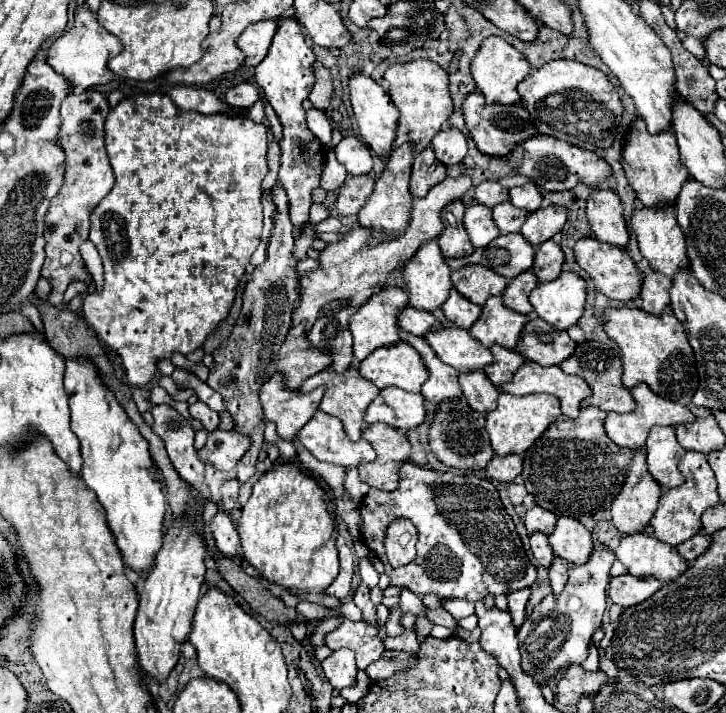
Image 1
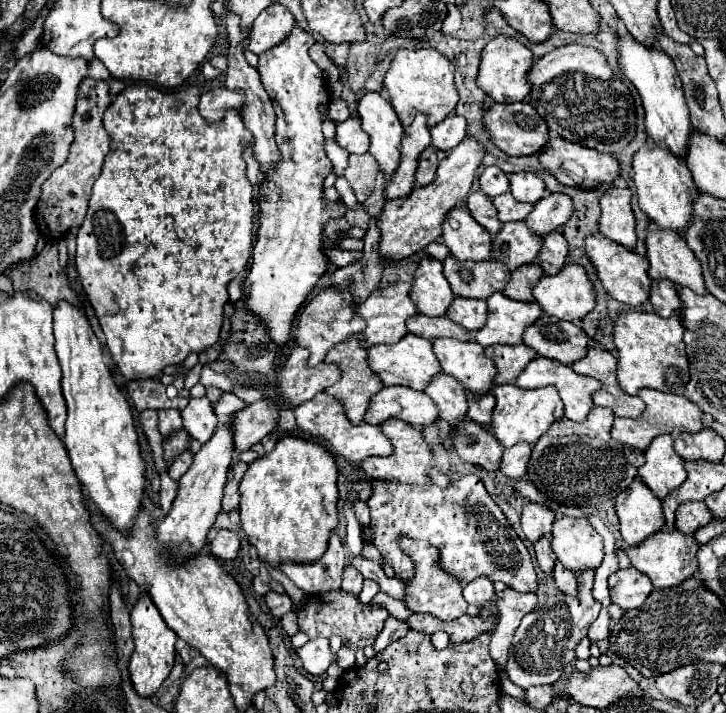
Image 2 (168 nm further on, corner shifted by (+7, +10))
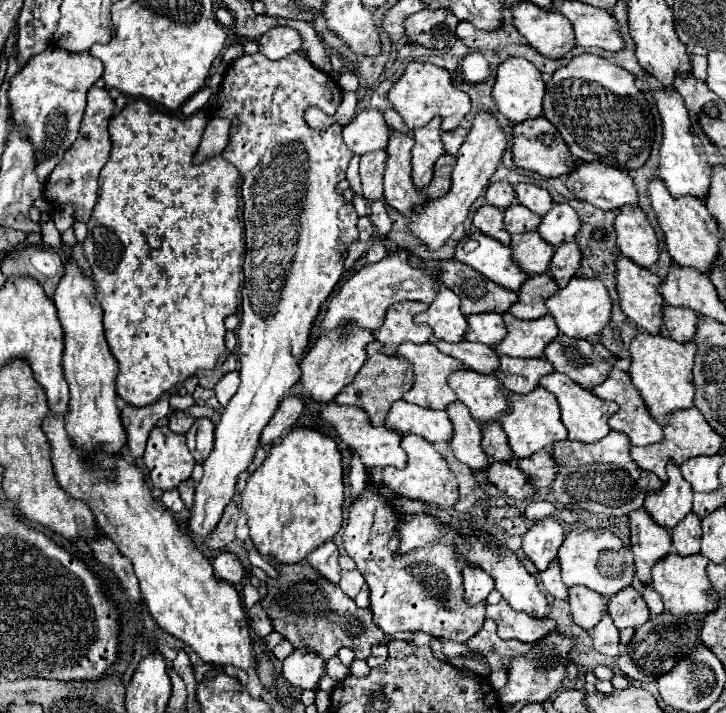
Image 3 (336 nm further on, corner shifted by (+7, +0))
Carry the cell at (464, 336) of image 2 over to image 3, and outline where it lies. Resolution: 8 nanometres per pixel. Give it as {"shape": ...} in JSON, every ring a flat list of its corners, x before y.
{"shape":[[437,340,437,342,433,342,433,346,439,348,443,354,457,358,467,368,473,368,473,370,483,372,483,374,491,374,499,362,499,356,493,352,493,348,479,344,479,342,467,342,467,340,443,342,443,340]]}

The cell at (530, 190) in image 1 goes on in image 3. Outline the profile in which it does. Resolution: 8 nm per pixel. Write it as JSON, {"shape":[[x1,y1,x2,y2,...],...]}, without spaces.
{"shape":[[517,184,515,196,523,206,527,206,531,212,535,212,539,216,545,216,549,212,549,208,553,206,549,192,535,184]]}

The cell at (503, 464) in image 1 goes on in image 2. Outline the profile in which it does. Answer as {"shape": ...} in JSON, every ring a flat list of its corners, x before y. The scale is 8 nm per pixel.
{"shape":[[519,442,511,448,505,448,505,454,501,458,501,472,511,478,521,478,527,474,531,458,531,446,527,442]]}

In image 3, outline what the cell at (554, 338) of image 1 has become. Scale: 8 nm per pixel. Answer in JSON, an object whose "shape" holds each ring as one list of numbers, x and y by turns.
{"shape":[[559,334,545,348,545,358,555,366,555,372,569,376,583,388,601,384,607,378,615,356,595,340,569,338]]}

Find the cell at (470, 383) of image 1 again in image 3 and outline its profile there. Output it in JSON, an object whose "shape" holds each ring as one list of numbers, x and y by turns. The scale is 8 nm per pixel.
{"shape":[[481,422,481,434,483,452,491,460,513,460,511,448,507,448,507,436,503,436,503,428,499,422]]}

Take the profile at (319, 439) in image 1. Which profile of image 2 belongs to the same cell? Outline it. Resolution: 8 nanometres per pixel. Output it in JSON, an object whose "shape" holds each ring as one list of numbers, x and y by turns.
{"shape":[[319,392,313,400,307,400,295,408,297,426,323,442,325,446,333,448,333,452,345,456,349,462,363,462,367,456,389,456,393,452,391,442,387,442,387,436,381,432,381,426,373,424,351,424,345,418,343,404,337,398,331,398,325,392]]}

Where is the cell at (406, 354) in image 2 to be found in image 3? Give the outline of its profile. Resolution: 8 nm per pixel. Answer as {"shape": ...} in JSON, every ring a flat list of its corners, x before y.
{"shape":[[405,342,397,348,397,354,399,358,405,358,409,364,411,364,411,370,413,370,413,386,409,392,403,394,403,400,407,402,413,402,417,406,425,406,427,408,437,408,437,410,443,410,449,402,457,400,455,392,447,386,447,376,453,372,453,370,459,370,463,368,463,364,459,364,459,360,451,358,451,356,445,356,443,352,439,352,431,342,427,344,411,344,411,342]]}

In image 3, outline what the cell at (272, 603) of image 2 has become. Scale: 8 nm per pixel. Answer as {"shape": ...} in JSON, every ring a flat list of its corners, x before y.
{"shape":[[257,602,247,610,247,616,251,620,251,628,259,634,259,636,267,636,269,632,273,632,273,620,269,618,269,614,263,610,263,606]]}

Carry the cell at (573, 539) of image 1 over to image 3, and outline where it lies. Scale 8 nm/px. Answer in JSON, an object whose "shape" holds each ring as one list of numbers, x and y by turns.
{"shape":[[575,526,563,540,559,548,559,564,565,586,587,586,601,596,613,596,619,588,625,588,633,580,633,556,631,550,623,546,623,542,613,536,609,530,589,530,585,526]]}

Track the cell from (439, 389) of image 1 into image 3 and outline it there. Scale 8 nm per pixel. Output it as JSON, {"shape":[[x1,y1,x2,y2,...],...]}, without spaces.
{"shape":[[455,400,447,404,445,412,449,414,449,420,453,424,453,436,449,440,449,446,457,460,467,464,473,470,483,470,489,464,487,454,481,450,481,430,479,424,471,418,467,408]]}

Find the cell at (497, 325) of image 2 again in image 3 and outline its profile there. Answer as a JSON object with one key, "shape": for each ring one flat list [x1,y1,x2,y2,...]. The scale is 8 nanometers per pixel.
{"shape":[[509,312,503,314,503,322,507,328,507,336,493,346,499,356,515,356,515,358,541,358,543,348,559,334,555,328,555,320,551,316,541,316,537,320,517,320]]}

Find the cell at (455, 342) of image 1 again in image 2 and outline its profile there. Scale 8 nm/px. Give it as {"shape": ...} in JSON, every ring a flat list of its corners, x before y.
{"shape":[[453,338,433,340,435,354,445,374,457,378,473,394,489,394,495,382,495,364,485,356,477,342,459,342]]}

